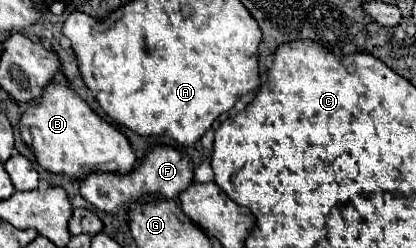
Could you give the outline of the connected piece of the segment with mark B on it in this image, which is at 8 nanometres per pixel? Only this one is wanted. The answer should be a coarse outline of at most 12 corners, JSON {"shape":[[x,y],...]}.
{"shape":[[50,81],[18,129],[40,167],[128,173],[124,133]]}

